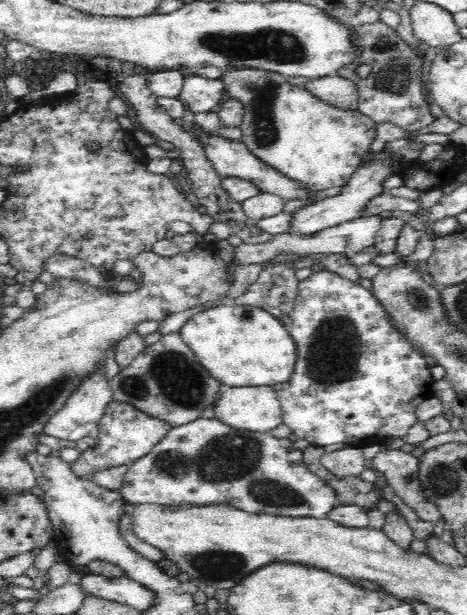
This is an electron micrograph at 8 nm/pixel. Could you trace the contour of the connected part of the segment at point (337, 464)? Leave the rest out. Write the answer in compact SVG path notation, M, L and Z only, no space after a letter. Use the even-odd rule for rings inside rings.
M345 447L332 452L322 451L321 464L338 476L359 476L364 466L362 448Z

